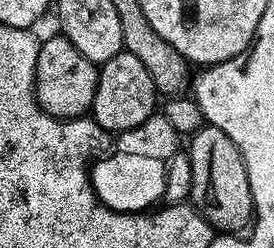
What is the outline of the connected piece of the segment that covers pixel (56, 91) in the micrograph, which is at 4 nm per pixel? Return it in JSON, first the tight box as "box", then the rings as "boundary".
{"box":[36,36,97,120],"boundary":[[[63,36],[48,38],[39,43],[36,61],[36,104],[51,118],[71,120],[87,115],[92,109],[96,91],[97,63],[92,62],[70,40]]]}

